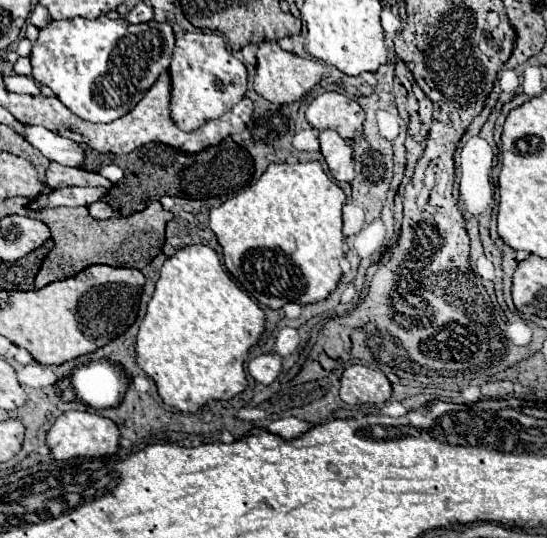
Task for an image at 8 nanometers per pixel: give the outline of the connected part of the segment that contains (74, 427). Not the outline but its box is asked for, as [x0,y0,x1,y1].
[47,411,119,461]

